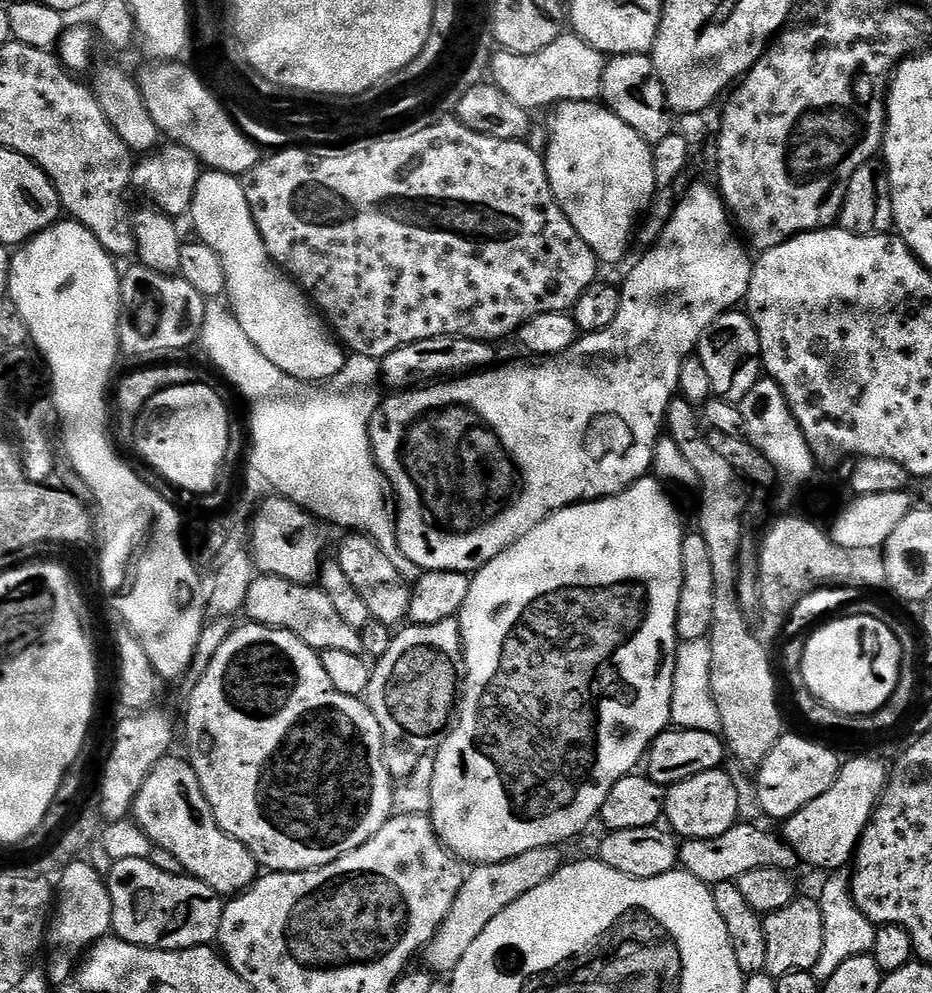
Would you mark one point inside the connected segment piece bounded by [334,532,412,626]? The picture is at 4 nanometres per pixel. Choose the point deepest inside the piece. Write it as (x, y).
(387, 594)

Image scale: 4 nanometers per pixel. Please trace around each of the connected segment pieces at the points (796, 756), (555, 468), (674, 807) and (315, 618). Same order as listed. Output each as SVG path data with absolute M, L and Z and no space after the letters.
M785 734L766 754L762 766L755 773L756 800L760 808L772 820L783 822L789 820L806 802L814 802L821 794L826 794L840 773L841 757L836 757L824 744L816 740L807 740L804 736Z
M692 184L685 190L680 205L673 210L660 241L629 270L628 277L620 288L622 306L618 306L618 318L614 318L614 322L606 326L606 330L581 335L576 344L570 346L570 350L560 356L549 356L532 362L536 364L508 364L505 368L496 366L491 370L448 378L443 382L432 382L411 390L396 390L385 395L372 416L372 453L394 501L396 533L402 554L406 554L406 558L410 558L410 562L414 562L414 566L424 572L472 574L483 564L502 554L502 550L530 534L534 526L538 526L558 510L569 508L572 504L616 496L623 488L629 488L635 480L645 479L652 467L657 441L660 440L666 424L668 407L672 400L677 399L680 391L678 374L682 374L682 362L697 351L706 326L710 326L710 322L714 322L714 318L718 318L723 312L733 311L739 305L736 303L739 300L741 303L748 295L754 260L751 255L748 257L747 251L749 249L738 235L719 191L713 185L711 188L708 184Z
M723 767L694 774L682 782L671 785L664 793L663 819L677 837L684 840L709 840L726 834L741 819L740 792L736 784L724 773Z
M267 574L257 575L246 594L242 612L243 615L248 615L245 617L251 623L286 630L290 634L302 638L302 642L306 642L306 646L311 648L317 650L333 648L355 656L362 653L360 630L350 627L338 615L338 610L334 610L330 598L326 598L326 594L318 586L291 584L286 578Z

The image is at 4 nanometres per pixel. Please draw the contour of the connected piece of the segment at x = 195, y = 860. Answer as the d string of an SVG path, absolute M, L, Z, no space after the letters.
M169 754L150 770L146 782L142 782L142 790L138 790L138 798L132 804L131 815L137 824L140 825L153 845L162 850L170 850L178 862L182 862L185 873L200 880L206 886L210 886L221 897L231 898L239 893L245 892L247 888L258 878L258 865L254 854L242 842L226 835L218 826L210 810L210 802L202 794L198 786L198 774L194 774L191 764L187 759L176 757L176 754Z

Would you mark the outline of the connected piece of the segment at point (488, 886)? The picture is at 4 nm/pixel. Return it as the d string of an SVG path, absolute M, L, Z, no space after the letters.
M542 846L538 850L526 850L526 854L518 854L518 858L510 858L506 862L497 864L485 864L471 869L464 877L464 885L450 910L450 914L442 922L442 926L436 931L436 936L422 953L422 960L425 960L427 967L433 973L451 974L462 962L462 954L470 950L471 944L478 939L478 934L506 910L522 894L530 894L534 886L542 886L546 878L550 878L566 862L565 849L557 846Z

